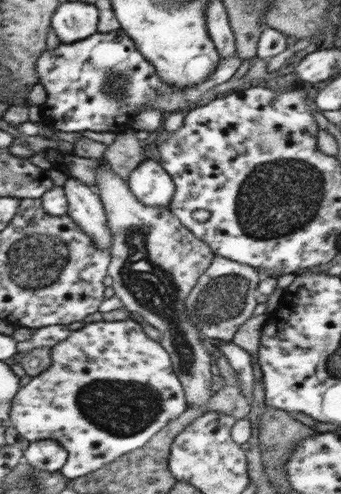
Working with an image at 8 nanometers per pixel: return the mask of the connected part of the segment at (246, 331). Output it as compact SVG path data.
M267 314L257 315L251 317L245 324L242 324L238 331L234 334L232 342L242 347L250 354L252 361L252 369L254 371L254 379L263 383L263 371L258 363L258 350L261 338L262 328L265 326L265 319Z

